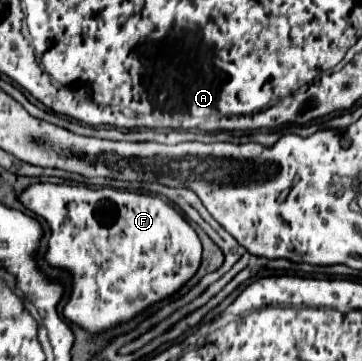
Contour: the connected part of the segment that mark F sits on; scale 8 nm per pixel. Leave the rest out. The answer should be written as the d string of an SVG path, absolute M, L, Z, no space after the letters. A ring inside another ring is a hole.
M38 183L28 187L20 201L24 207L44 217L52 229L46 261L72 273L72 297L64 307L66 319L90 333L100 333L112 325L132 319L142 309L178 291L198 269L202 245L188 221L164 199L152 193L118 191L112 187L91 188L81 184Z

